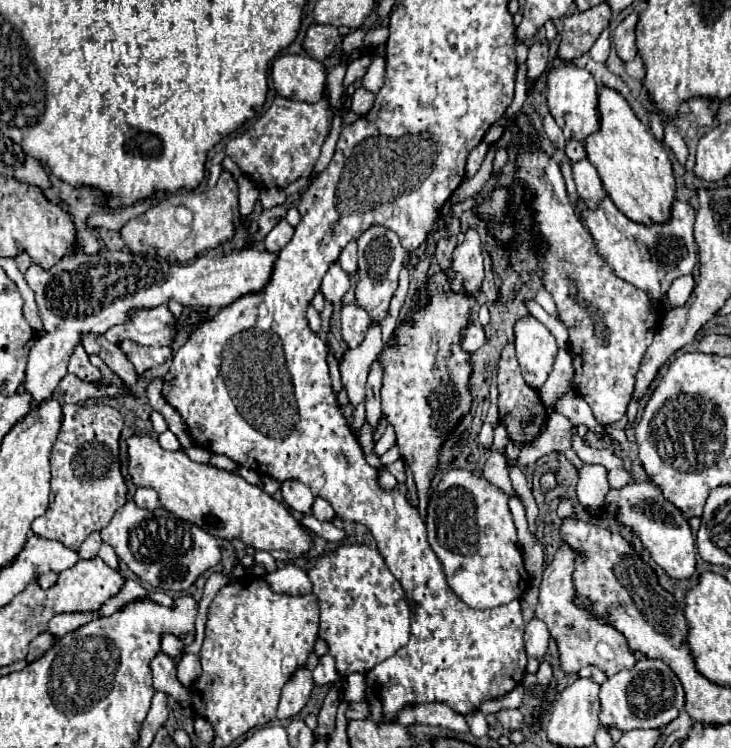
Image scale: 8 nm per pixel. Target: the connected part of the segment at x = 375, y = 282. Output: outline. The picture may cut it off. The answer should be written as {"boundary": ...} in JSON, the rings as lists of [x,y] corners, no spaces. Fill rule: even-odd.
{"boundary":[[[371,226],[367,232],[359,236],[357,246],[359,246],[359,276],[361,276],[355,290],[357,304],[369,312],[371,320],[383,320],[387,314],[389,302],[397,290],[399,270],[407,262],[409,254],[403,250],[399,236],[385,226]]]}

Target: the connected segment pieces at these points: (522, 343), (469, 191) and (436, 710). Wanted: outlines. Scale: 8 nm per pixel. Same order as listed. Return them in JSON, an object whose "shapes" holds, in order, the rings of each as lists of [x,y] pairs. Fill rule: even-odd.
{"shapes":[[[[533,316],[521,318],[515,324],[515,346],[525,382],[533,388],[541,388],[553,370],[557,356],[553,334]]],[[[497,142],[489,146],[489,152],[487,152],[487,156],[485,156],[479,172],[477,172],[473,178],[465,178],[465,180],[463,180],[461,188],[453,194],[453,202],[461,202],[461,200],[465,200],[465,198],[473,198],[473,196],[477,196],[477,194],[483,190],[485,182],[489,180],[489,176],[491,176],[491,172],[493,172],[495,150],[497,150]]],[[[415,704],[415,708],[403,708],[399,712],[399,720],[395,720],[403,726],[409,724],[431,724],[431,726],[443,726],[453,732],[469,732],[469,726],[465,718],[457,712],[451,712],[447,704]]]]}

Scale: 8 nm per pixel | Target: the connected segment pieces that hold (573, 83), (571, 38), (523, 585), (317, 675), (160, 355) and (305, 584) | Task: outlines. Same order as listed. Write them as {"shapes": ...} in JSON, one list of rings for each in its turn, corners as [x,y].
{"shapes":[[[[563,64],[557,68],[551,68],[547,74],[547,102],[549,112],[553,114],[555,122],[563,130],[565,138],[573,138],[581,144],[585,144],[585,138],[599,130],[599,112],[597,112],[597,82],[593,76],[577,68],[575,64]]],[[[607,2],[593,6],[585,12],[575,12],[567,16],[557,52],[559,58],[563,62],[571,62],[589,52],[599,34],[609,26],[609,20],[611,20],[611,8]]],[[[449,470],[431,494],[425,524],[429,544],[443,564],[447,584],[467,606],[475,610],[487,610],[501,604],[509,604],[511,600],[519,600],[523,596],[529,586],[529,576],[523,566],[523,558],[517,546],[517,530],[507,506],[507,494],[503,490],[489,484],[485,478],[475,476],[469,470]]],[[[325,654],[319,658],[319,664],[315,666],[313,670],[313,682],[317,686],[323,686],[323,684],[331,684],[331,682],[337,682],[341,676],[339,672],[335,670],[335,658]]],[[[123,340],[119,344],[119,348],[133,362],[133,366],[135,366],[139,376],[149,368],[167,362],[173,356],[171,346],[141,346],[141,344],[135,344],[131,340]]],[[[287,564],[263,576],[263,580],[271,586],[273,592],[279,592],[279,594],[293,594],[293,596],[311,594],[311,580],[297,564]]]]}

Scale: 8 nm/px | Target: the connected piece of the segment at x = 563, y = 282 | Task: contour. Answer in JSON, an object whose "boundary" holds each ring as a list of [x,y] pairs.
{"boundary":[[[517,152],[517,164],[519,168],[515,172],[515,178],[525,182],[525,186],[533,194],[531,206],[535,210],[535,222],[541,234],[541,242],[537,250],[541,254],[539,268],[545,272],[545,288],[557,304],[561,322],[569,328],[569,340],[571,340],[569,352],[573,356],[573,368],[575,368],[573,388],[591,406],[597,422],[613,424],[621,420],[627,412],[637,368],[641,364],[641,358],[645,356],[645,350],[653,340],[655,326],[659,326],[659,312],[649,312],[649,296],[643,290],[637,290],[633,284],[619,280],[611,272],[611,266],[603,260],[603,256],[595,252],[595,242],[591,240],[591,234],[581,224],[575,208],[567,198],[565,180],[559,172],[559,164],[543,152],[533,152],[533,154]]]}

